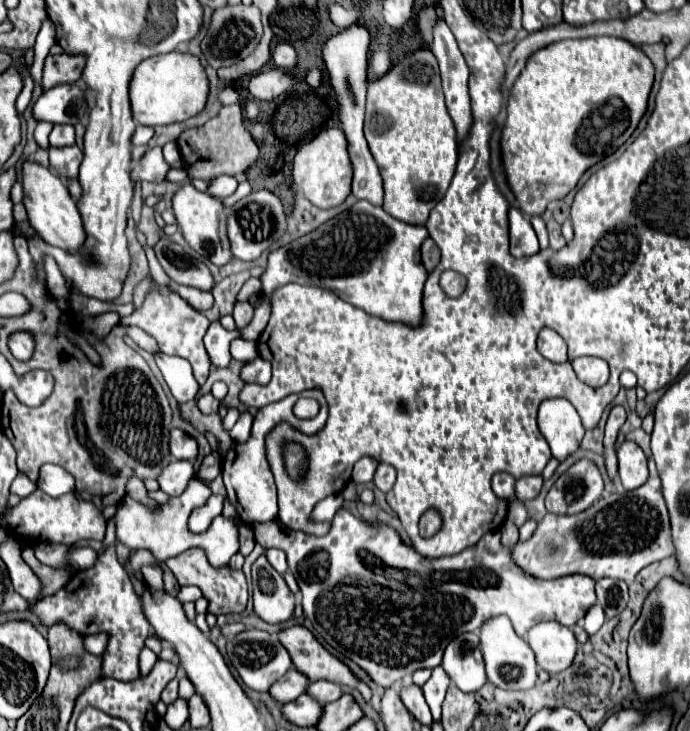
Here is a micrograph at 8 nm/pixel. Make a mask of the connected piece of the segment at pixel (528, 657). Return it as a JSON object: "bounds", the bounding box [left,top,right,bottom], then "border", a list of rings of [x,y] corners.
{"bounds":[480,616,538,690],"border":[[[496,616],[484,622],[480,628],[480,652],[486,662],[488,680],[502,690],[528,690],[538,680],[538,666],[534,662],[534,652],[530,646],[514,632],[508,616]]]}

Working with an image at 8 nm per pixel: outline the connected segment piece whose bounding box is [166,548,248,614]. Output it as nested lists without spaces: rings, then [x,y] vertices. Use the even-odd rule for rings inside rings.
[[[190,548],[190,550],[182,552],[180,556],[166,560],[166,566],[172,570],[172,574],[176,576],[180,586],[196,584],[202,588],[204,596],[210,600],[210,612],[214,612],[214,614],[240,614],[246,608],[248,588],[246,588],[244,574],[238,570],[232,570],[232,568],[210,566],[202,548]]]

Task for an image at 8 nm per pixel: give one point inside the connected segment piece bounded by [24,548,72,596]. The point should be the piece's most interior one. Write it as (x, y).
(53, 579)

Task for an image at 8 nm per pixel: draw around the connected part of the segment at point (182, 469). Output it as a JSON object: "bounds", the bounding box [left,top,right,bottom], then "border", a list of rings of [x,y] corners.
{"bounds":[158,460,194,496],"border":[[[174,460],[168,464],[158,478],[160,490],[164,490],[168,496],[180,496],[184,492],[184,486],[188,486],[190,480],[194,480],[194,464],[186,460]]]}

